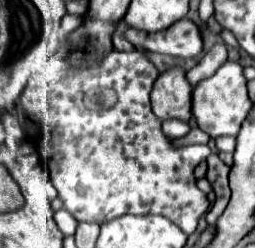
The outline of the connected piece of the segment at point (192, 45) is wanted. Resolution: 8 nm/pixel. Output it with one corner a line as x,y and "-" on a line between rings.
182,18
170,28
158,32
146,32
146,30
136,30
132,26
126,26
124,38
136,48
170,54
176,58
192,58
202,50
200,30
188,18

